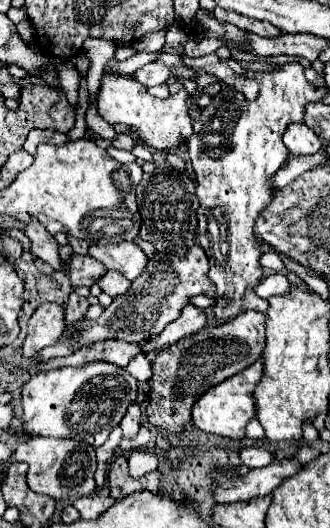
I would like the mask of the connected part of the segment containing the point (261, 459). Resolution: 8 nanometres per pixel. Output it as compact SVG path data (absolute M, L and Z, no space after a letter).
M251 446L251 448L243 448L239 452L241 456L241 464L245 466L267 466L275 460L275 452L269 448L259 448L259 446Z

